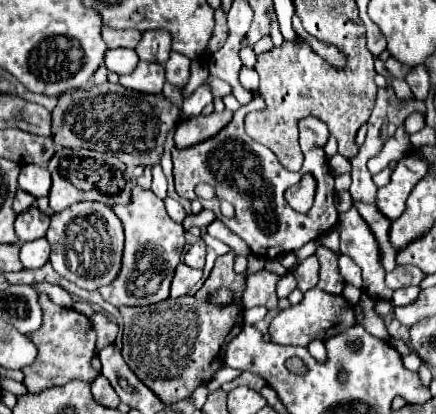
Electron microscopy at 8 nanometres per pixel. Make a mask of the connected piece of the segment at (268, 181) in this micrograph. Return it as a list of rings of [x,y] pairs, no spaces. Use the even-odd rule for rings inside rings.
[[[256,92],[247,105],[241,106],[234,112],[230,124],[224,126],[214,138],[208,138],[206,142],[190,148],[174,146],[172,160],[174,160],[174,182],[176,182],[178,196],[194,200],[196,184],[200,182],[210,184],[216,190],[216,196],[212,200],[204,200],[202,206],[212,210],[216,218],[222,220],[236,236],[240,236],[256,256],[276,258],[280,254],[304,246],[310,240],[320,238],[326,230],[330,230],[336,224],[338,210],[334,206],[334,176],[326,160],[322,168],[322,156],[324,156],[322,146],[330,136],[326,124],[320,122],[318,118],[302,118],[298,122],[299,144],[306,158],[304,158],[304,166],[298,172],[290,172],[278,162],[272,150],[258,144],[245,132],[246,115],[251,111],[262,110],[265,106],[263,98]],[[306,173],[312,174],[318,182],[316,200],[314,206],[308,210],[308,214],[298,214],[286,204],[284,190],[294,182],[298,182],[300,176]],[[222,200],[228,200],[236,208],[236,216],[232,220],[220,216],[218,206]]]

